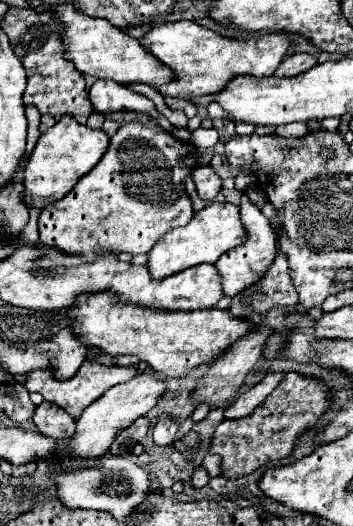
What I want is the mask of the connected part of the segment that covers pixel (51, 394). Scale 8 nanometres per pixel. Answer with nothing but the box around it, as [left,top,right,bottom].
[24,361,136,419]

